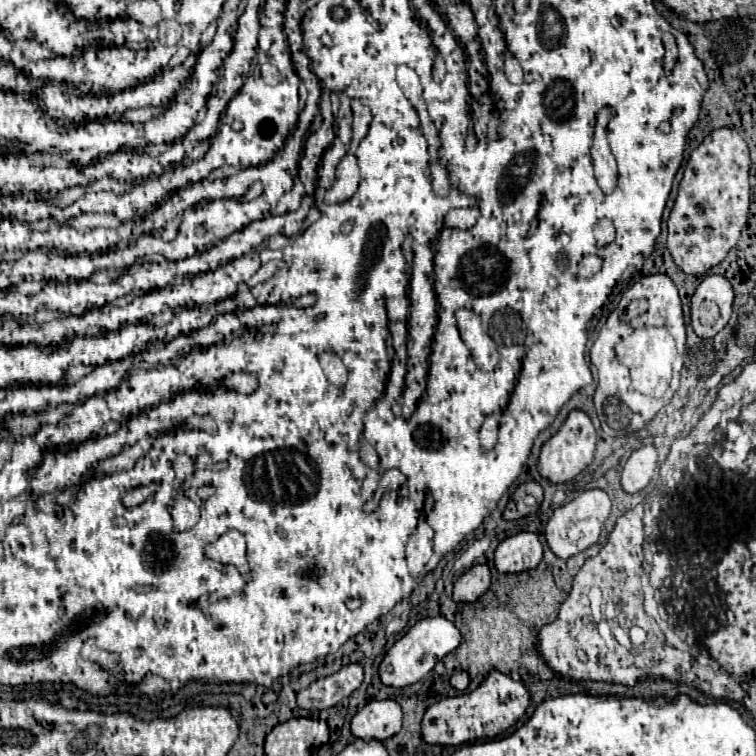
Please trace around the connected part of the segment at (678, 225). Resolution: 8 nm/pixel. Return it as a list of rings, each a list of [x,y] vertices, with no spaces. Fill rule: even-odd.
[[[720,127],[712,131],[690,155],[684,177],[680,181],[680,189],[674,201],[674,209],[668,217],[668,251],[674,263],[684,273],[706,273],[710,267],[718,265],[728,251],[738,243],[740,231],[748,221],[748,205],[750,205],[750,185],[748,185],[748,169],[750,156],[746,141],[734,129]]]

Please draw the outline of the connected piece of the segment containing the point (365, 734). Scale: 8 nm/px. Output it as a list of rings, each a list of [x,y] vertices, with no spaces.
[[[394,699],[370,701],[352,717],[352,735],[364,741],[376,737],[384,741],[402,727],[402,709]]]

